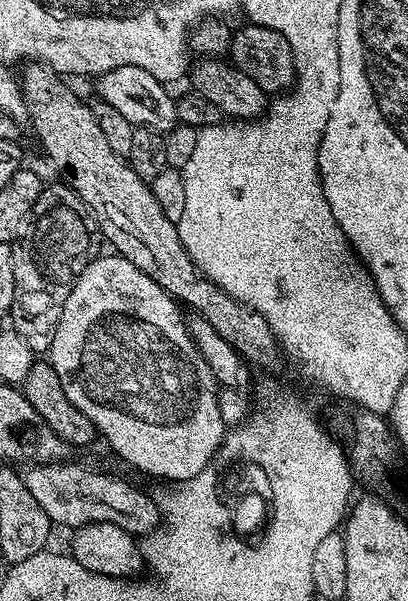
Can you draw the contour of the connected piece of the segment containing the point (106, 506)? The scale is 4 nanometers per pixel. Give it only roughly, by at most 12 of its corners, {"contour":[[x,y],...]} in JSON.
{"contour":[[31,464],[25,488],[56,527],[161,525],[143,490],[87,466]]}

